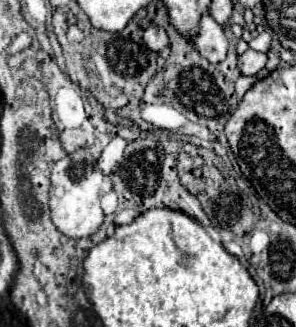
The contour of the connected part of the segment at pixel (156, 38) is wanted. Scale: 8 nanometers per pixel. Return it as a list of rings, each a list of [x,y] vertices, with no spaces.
[[[151,26],[151,28],[147,28],[145,34],[143,34],[143,40],[145,40],[147,48],[153,50],[153,52],[161,52],[163,48],[169,46],[167,32],[165,32],[163,28],[159,28],[159,26]]]

